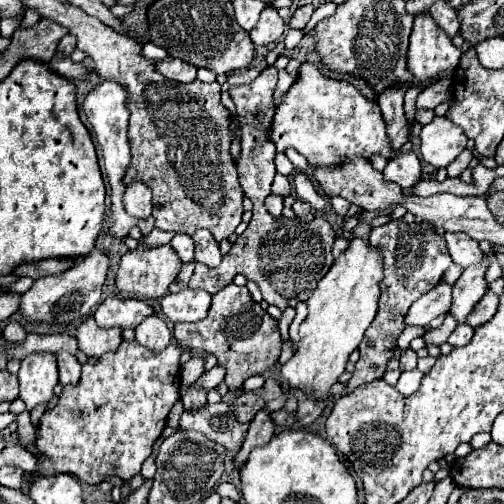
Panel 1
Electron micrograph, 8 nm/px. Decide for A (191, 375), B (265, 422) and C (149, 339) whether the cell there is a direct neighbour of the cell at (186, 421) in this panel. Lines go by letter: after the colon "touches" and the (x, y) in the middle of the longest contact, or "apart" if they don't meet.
A: apart
B: touches (245, 435)
C: apart

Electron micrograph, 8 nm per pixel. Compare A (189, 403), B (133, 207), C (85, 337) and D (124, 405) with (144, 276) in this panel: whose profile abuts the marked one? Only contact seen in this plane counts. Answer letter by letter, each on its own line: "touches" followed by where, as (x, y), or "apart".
A: apart
B: apart
C: apart
D: apart

